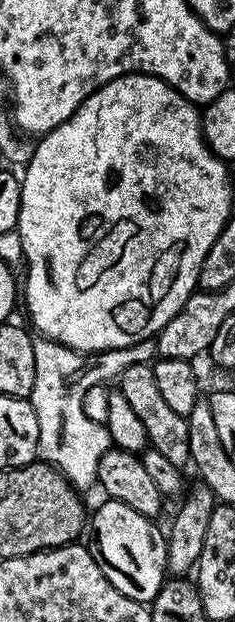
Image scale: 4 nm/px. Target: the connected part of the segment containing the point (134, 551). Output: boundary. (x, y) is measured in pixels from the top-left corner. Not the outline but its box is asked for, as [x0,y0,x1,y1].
[87,500,167,603]

